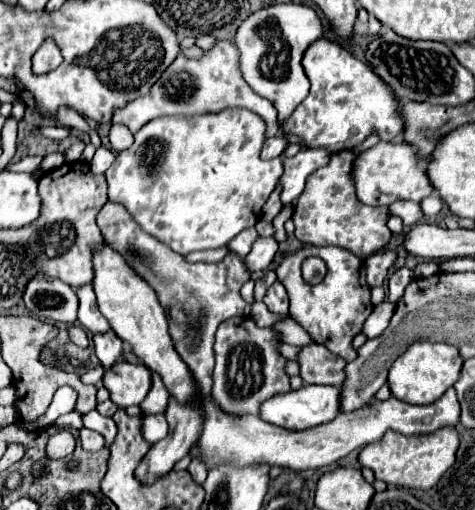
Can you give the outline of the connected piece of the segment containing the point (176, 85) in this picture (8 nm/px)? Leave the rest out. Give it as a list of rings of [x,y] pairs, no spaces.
[[[218,41],[210,51],[206,51],[202,59],[188,59],[180,53],[146,95],[130,101],[122,109],[116,109],[116,113],[112,115],[112,123],[122,123],[132,133],[136,133],[144,123],[162,115],[218,113],[220,109],[228,107],[244,107],[258,113],[268,125],[268,137],[278,135],[276,109],[268,99],[256,95],[244,81],[240,71],[240,51],[230,41]]]

